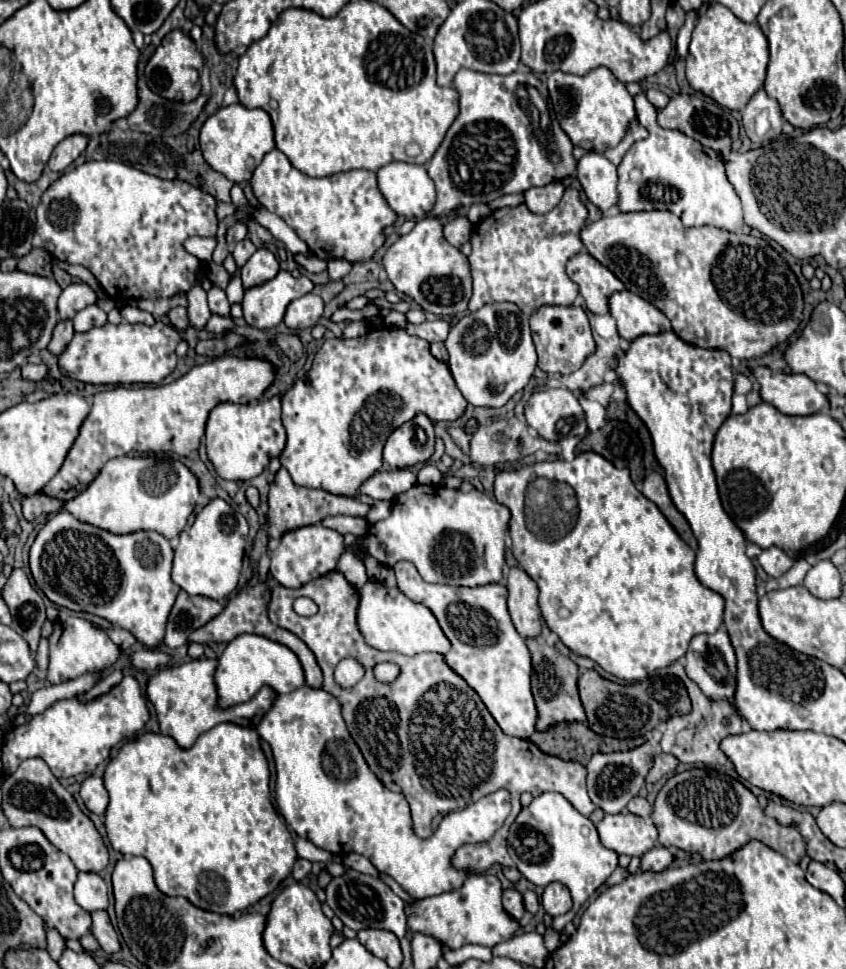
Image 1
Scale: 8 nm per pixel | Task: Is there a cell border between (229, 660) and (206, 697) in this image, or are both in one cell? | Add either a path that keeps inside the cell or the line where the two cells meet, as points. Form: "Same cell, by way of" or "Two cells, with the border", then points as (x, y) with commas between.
Two cells, with the border (217, 658), (218, 667), (213, 671), (213, 683), (215, 683), (217, 690), (217, 707), (230, 709), (238, 704), (249, 702), (253, 697)

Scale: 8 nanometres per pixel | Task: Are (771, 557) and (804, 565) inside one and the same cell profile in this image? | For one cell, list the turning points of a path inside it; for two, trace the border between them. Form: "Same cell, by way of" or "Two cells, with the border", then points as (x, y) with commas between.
Two cells, with the border (768, 578), (780, 578), (782, 574), (785, 574), (792, 568), (795, 564), (795, 558)

